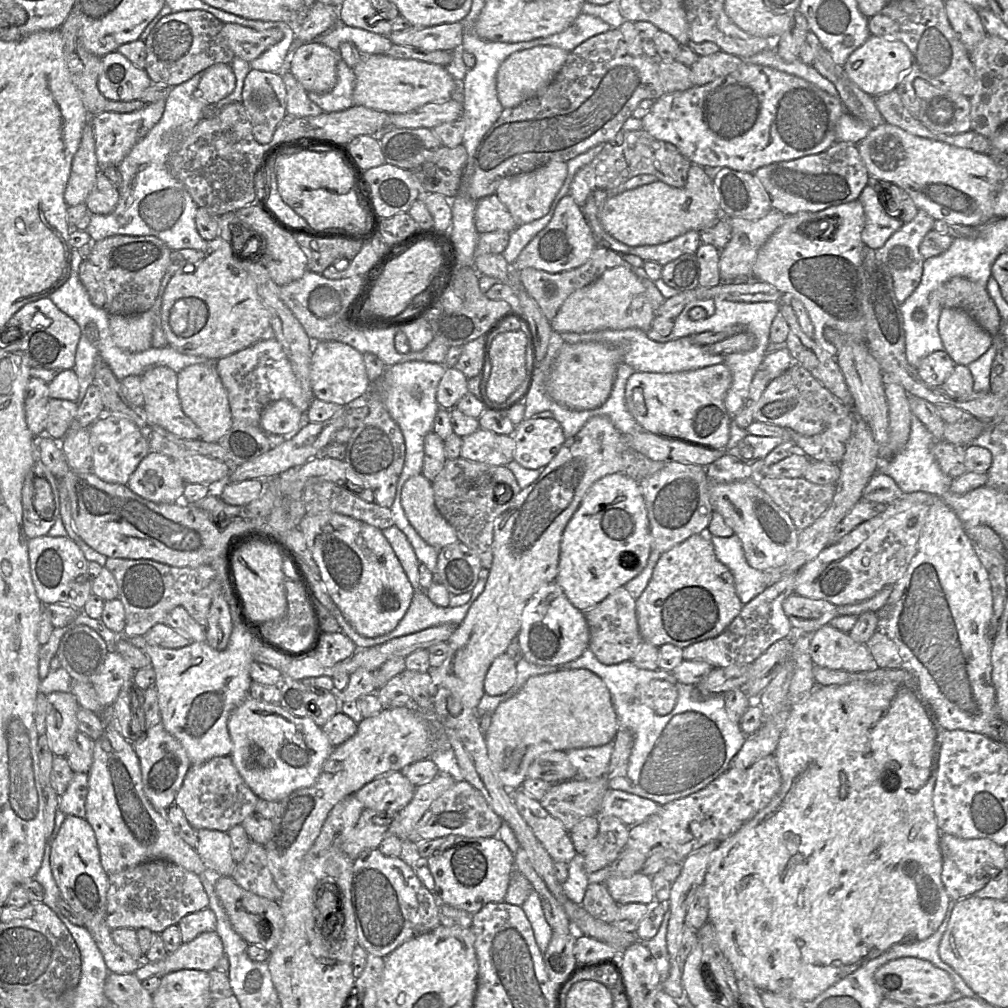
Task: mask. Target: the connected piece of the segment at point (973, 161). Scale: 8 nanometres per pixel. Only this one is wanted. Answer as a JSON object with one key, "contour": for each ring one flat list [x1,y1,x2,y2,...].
{"contour":[[888,123,873,128,857,144,857,150,870,177,902,188,918,210,925,211,934,220,977,228,995,219,994,203,1004,178,1004,170,991,156,918,137]]}

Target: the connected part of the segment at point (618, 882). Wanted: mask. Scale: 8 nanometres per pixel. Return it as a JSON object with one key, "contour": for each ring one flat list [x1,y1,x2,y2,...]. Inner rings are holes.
{"contour":[[636,872,630,877,609,876,605,886,618,905,643,903,651,906,654,903,652,877]]}

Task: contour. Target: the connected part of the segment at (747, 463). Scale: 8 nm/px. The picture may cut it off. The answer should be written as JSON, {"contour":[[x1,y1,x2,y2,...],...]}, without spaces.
{"contour":[[747,434,734,448,706,467,710,482,734,482,755,479,761,475,765,457,784,442,781,437]]}

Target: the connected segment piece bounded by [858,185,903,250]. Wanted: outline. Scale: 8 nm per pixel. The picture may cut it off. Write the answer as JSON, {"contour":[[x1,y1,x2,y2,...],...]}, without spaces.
{"contour":[[869,185,862,190,858,200,861,202,865,225,861,238,865,246,878,250,886,241,901,228,903,223,898,218,893,218,885,205,882,205,880,193]]}

